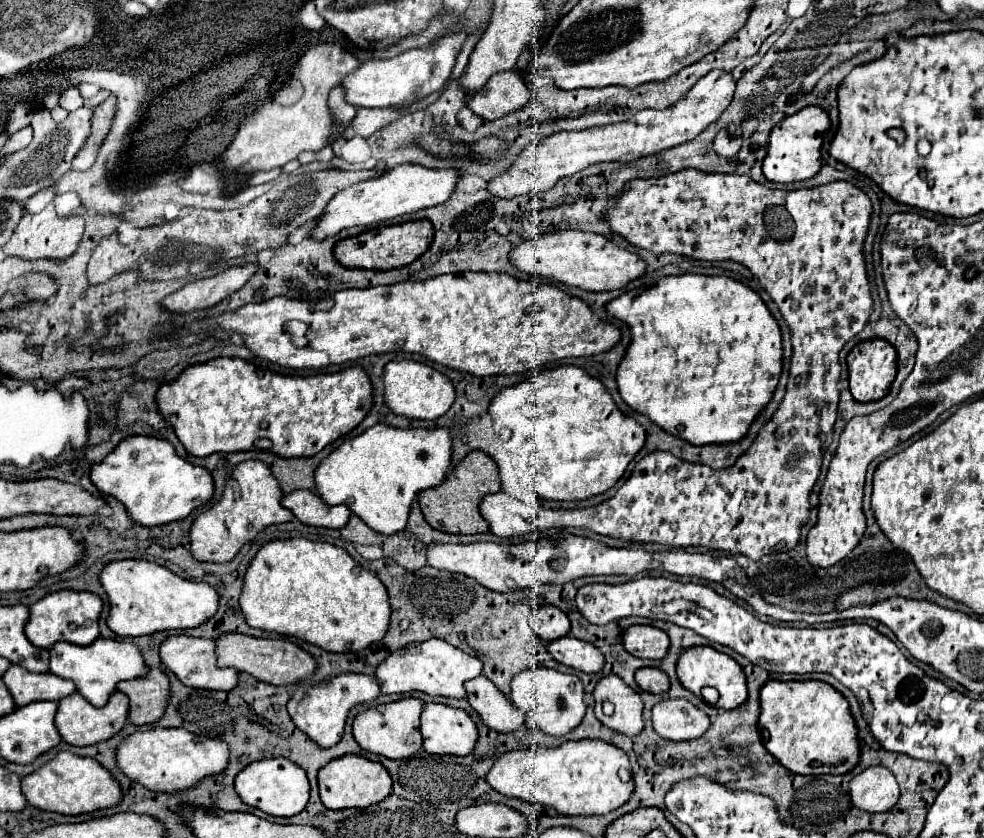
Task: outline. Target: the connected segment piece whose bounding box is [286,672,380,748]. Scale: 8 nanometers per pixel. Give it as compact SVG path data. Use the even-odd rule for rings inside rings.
M342 672L342 674L336 674L334 678L330 678L330 680L322 682L322 684L300 686L292 694L292 698L288 700L286 708L288 708L288 714L290 714L292 722L296 724L296 728L300 728L318 746L328 748L328 746L334 746L342 738L348 710L354 704L374 700L378 694L380 694L380 686L378 686L374 676Z

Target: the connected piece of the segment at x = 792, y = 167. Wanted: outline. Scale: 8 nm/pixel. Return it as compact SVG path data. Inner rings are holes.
M806 106L806 108L798 110L796 114L782 118L770 130L768 152L766 152L766 158L762 162L762 172L764 172L766 180L788 184L788 182L812 178L822 166L822 156L820 156L822 140L820 138L828 128L830 128L830 118L818 106Z

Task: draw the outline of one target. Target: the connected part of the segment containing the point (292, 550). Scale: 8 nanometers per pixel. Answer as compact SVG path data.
M306 538L272 540L258 548L244 574L240 608L250 628L298 638L328 652L358 652L372 642L378 642L386 634L390 622L390 606L382 582L358 566L346 550L328 542L312 542Z

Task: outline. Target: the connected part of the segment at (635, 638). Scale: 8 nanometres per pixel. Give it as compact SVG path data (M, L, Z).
M630 626L620 634L624 650L636 658L662 658L668 650L668 638L654 626Z

